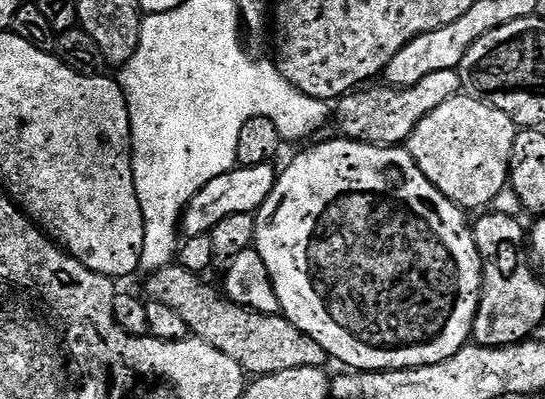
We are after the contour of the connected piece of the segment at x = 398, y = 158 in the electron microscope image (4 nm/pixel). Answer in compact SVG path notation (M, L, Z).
M338 139L323 141L304 153L299 153L287 165L287 170L280 172L275 179L275 186L265 199L265 203L255 214L255 239L253 248L265 259L273 291L277 291L279 313L287 318L293 327L305 331L309 339L317 339L325 347L328 358L340 361L340 366L351 371L379 373L382 369L416 369L433 363L441 363L472 340L471 332L479 306L479 296L483 290L483 259L477 251L475 234L469 224L469 217L464 210L441 195L429 179L417 167L417 163L403 147L390 145L368 145L366 141Z

